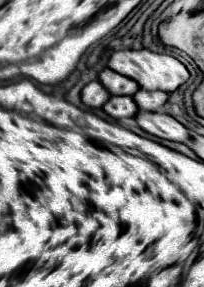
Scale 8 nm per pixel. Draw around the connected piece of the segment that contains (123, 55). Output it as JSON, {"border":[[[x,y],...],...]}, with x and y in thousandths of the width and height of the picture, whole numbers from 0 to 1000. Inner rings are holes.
{"border":[[[574,174],[544,188],[534,223],[544,244],[662,279],[681,307],[711,314],[789,314],[848,321],[917,272],[917,237],[828,188],[770,188],[740,174]]]}

